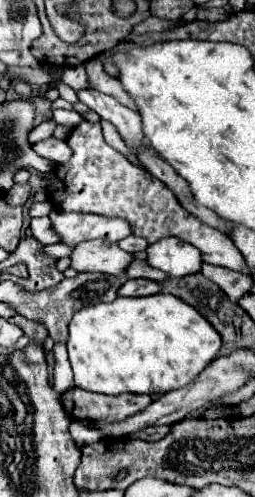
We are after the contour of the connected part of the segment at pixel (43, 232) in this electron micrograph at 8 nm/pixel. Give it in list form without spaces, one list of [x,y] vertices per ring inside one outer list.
[[[50,217],[32,219],[30,229],[32,229],[32,235],[34,235],[40,243],[44,243],[44,245],[60,243],[60,237],[56,237],[56,231],[52,229],[52,221],[50,221]]]

